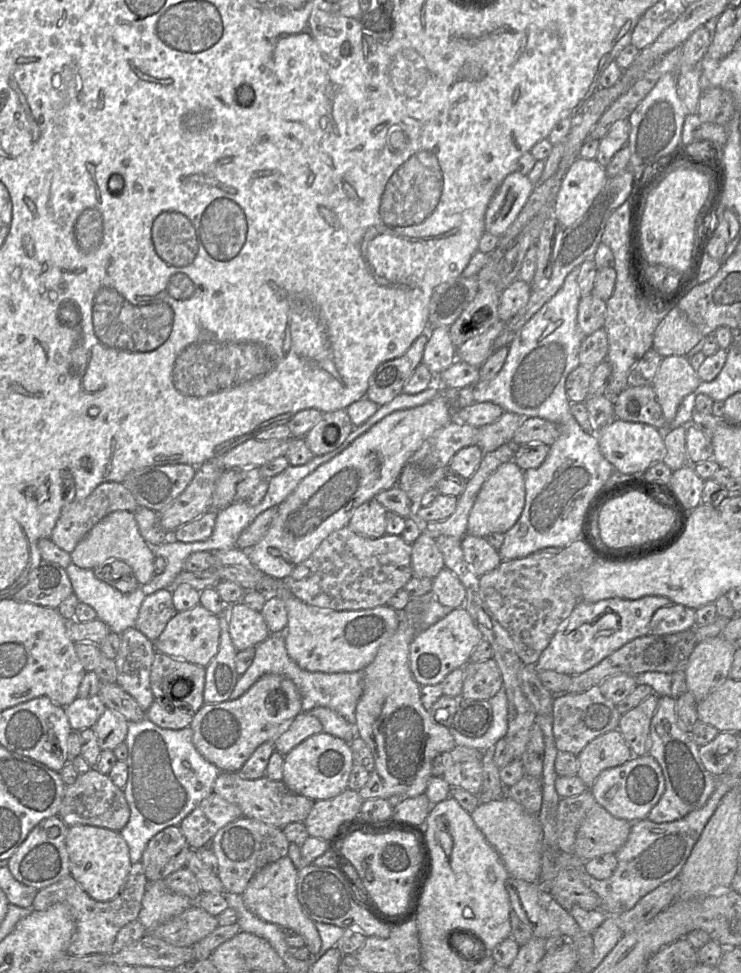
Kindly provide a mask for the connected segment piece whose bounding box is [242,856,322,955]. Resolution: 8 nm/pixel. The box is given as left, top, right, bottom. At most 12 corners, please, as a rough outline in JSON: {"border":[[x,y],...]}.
{"border":[[285,856],[266,865],[242,894],[266,922],[294,930],[321,949],[297,898],[297,872]]}

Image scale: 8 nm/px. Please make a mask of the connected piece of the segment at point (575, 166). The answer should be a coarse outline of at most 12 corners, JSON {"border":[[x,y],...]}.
{"border":[[577,158],[553,200],[562,227],[581,218],[608,180]]}

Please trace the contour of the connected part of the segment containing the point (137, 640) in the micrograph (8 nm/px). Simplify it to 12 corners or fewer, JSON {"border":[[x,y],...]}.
{"border":[[132,627],[114,659],[117,684],[146,712],[154,643]]}

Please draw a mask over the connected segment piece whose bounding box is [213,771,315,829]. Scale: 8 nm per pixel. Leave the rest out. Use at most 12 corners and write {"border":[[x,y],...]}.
{"border":[[222,771],[213,793],[281,829],[315,802],[282,780]]}

